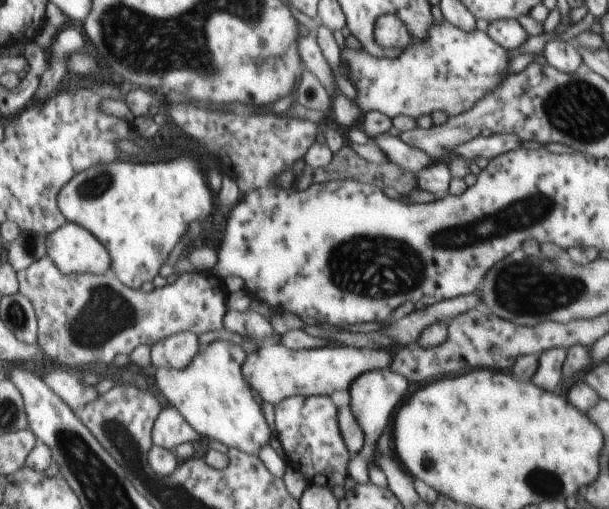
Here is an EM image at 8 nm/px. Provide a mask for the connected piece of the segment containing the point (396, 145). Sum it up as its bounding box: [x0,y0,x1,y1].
[368,132,432,172]

